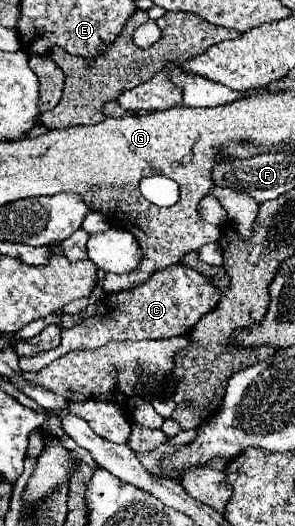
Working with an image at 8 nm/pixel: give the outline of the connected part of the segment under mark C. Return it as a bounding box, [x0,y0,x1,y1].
[19,264,221,372]

